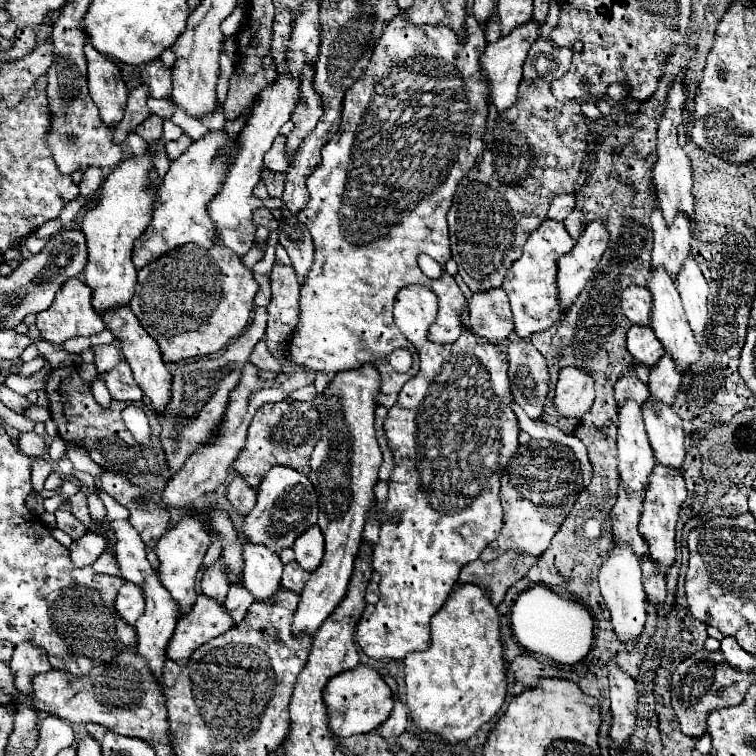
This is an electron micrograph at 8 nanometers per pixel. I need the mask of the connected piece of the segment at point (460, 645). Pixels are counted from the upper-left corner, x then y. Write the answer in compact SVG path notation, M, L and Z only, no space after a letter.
M477 585L457 587L441 611L431 617L431 645L403 659L411 723L441 727L435 735L445 743L463 743L477 733L503 705L507 675L499 635L499 613Z

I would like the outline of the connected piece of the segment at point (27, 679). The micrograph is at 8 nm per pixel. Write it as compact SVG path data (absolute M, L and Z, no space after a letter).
M25 641L25 645L15 647L9 665L15 673L17 689L27 699L29 699L29 693L31 693L31 677L51 669L45 653L41 653L41 649L37 649L37 645L31 645L31 641Z

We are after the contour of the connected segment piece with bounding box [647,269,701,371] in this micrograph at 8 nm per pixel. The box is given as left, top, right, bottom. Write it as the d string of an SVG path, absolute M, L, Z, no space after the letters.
M651 269L651 275L647 279L647 289L653 295L653 307L651 307L651 329L655 331L657 339L663 343L663 347L673 355L677 369L685 371L687 365L691 365L693 361L699 359L701 349L695 343L693 331L689 329L689 323L685 321L685 311L681 305L681 297L675 289L675 283L671 279L669 273L665 273L665 269Z

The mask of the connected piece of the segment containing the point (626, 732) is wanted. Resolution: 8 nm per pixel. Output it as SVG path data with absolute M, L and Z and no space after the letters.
M613 657L607 661L607 667L609 667L609 699L613 715L611 737L615 741L621 741L633 733L633 723L637 715L637 687L635 681L617 665Z

